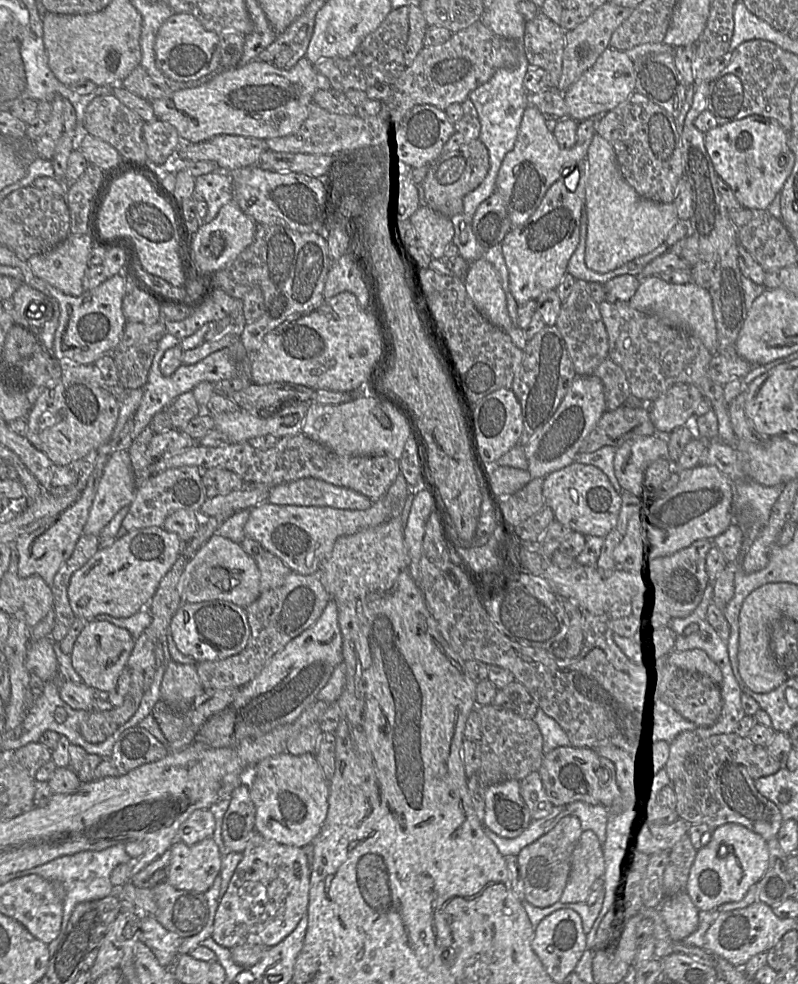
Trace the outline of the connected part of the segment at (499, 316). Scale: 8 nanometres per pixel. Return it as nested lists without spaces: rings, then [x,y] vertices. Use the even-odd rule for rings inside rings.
[[[485,258],[469,263],[463,279],[467,293],[477,310],[493,325],[506,332],[521,350],[527,345],[523,329],[514,325],[508,309],[506,294],[495,267]]]

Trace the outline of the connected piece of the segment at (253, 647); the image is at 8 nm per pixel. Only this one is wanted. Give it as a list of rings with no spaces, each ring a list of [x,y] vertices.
[[[320,571],[310,575],[291,572],[283,584],[274,589],[262,591],[258,598],[245,608],[251,635],[246,647],[238,654],[219,661],[203,661],[197,664],[197,673],[204,689],[241,688],[250,682],[288,642],[312,626],[324,611],[330,600],[330,595],[325,589]]]

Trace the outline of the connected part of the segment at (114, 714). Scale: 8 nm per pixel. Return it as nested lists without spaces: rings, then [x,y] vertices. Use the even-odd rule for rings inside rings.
[[[131,670],[130,687],[122,705],[107,711],[89,711],[89,717],[80,724],[81,735],[91,743],[104,742],[134,715],[144,692],[144,671]]]

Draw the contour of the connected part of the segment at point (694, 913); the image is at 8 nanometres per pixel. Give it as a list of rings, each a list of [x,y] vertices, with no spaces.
[[[685,891],[666,897],[660,914],[673,941],[682,941],[695,932],[700,922],[700,911]]]

